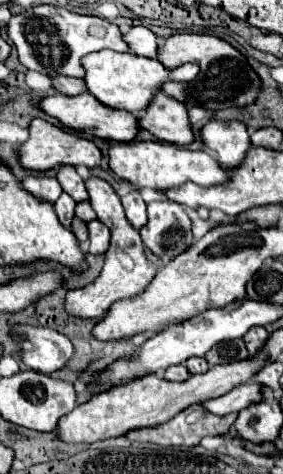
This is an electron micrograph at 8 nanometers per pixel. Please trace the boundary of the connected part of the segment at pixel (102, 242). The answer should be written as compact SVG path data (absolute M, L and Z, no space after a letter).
M91 220L87 222L87 230L89 230L89 252L91 254L103 254L109 248L109 228L105 224L101 224L99 220Z

